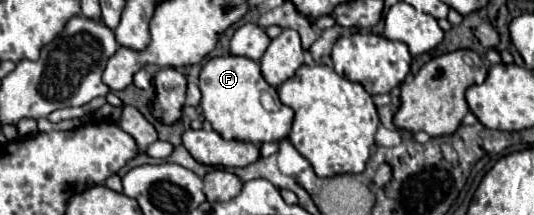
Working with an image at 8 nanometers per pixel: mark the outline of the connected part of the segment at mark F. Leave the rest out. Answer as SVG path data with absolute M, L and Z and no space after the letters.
M241 56L211 58L201 70L199 88L203 94L203 118L225 140L241 140L251 144L281 142L291 130L293 110L283 105L276 89L263 80L259 62Z

